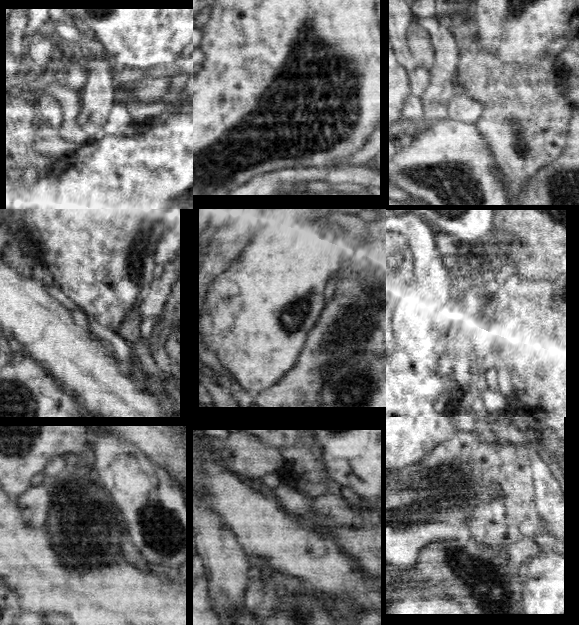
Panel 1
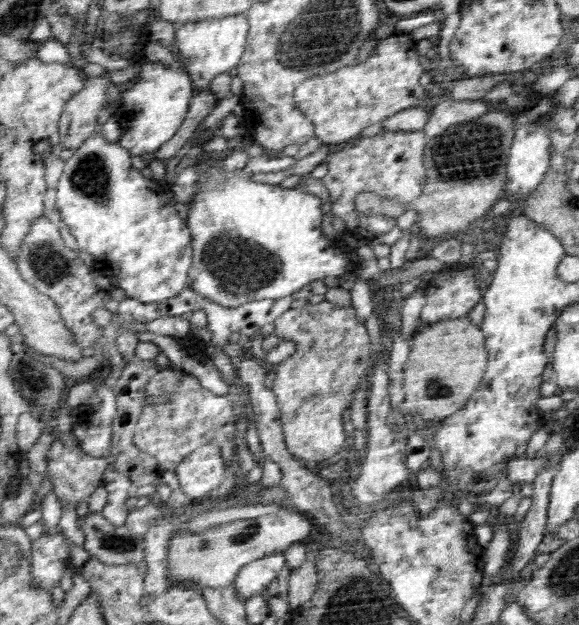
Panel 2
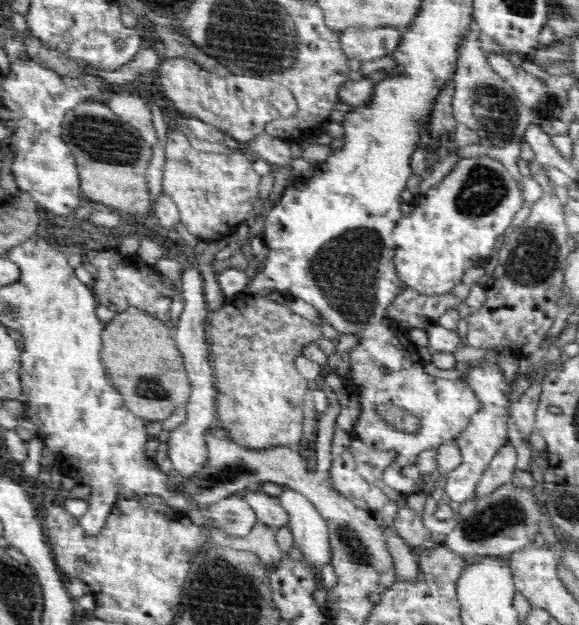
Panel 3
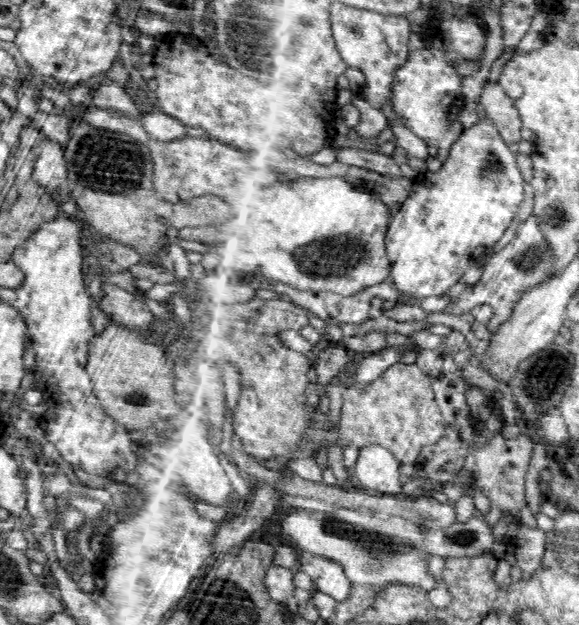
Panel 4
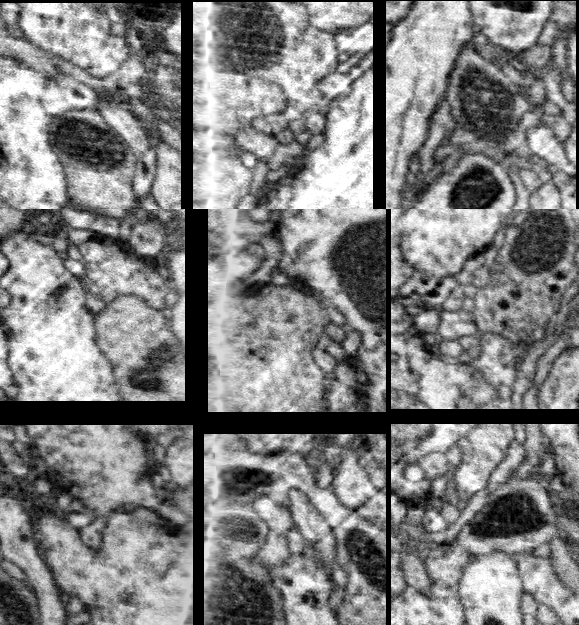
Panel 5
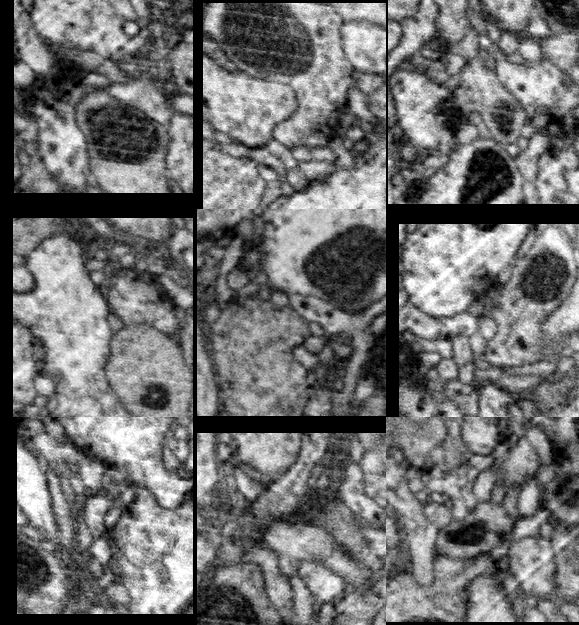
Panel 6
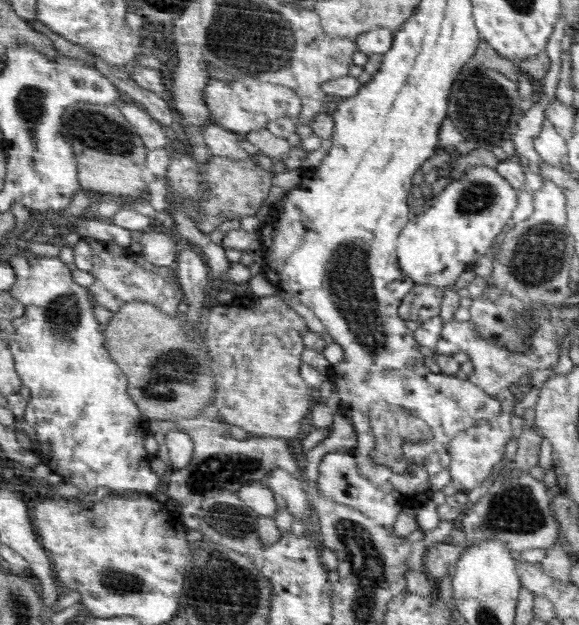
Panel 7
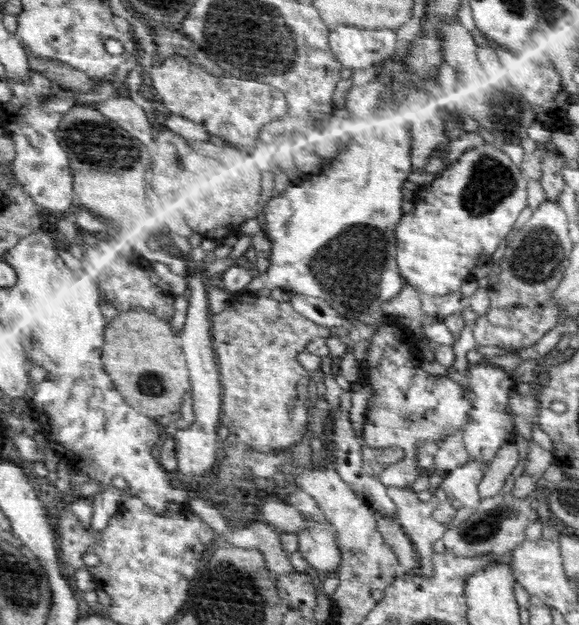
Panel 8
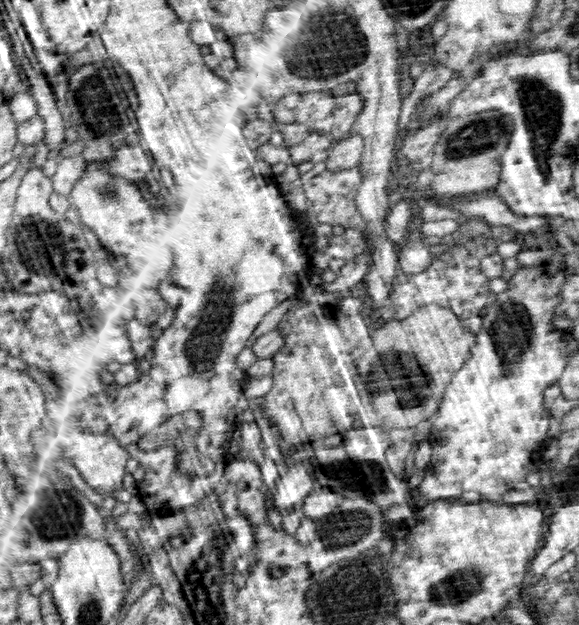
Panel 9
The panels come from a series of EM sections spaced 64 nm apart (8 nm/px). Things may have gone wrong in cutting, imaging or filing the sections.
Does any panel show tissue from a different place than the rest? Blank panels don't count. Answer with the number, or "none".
1

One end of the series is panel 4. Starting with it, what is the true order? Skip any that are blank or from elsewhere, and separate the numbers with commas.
4, 2, 6, 8, 3, 5, 7, 9

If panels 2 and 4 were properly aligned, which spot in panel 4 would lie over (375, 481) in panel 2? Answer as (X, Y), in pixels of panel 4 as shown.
(204, 474)

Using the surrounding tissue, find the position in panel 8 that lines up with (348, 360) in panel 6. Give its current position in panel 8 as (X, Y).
(349, 359)

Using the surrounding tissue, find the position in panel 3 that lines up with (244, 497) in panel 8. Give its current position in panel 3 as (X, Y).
(239, 500)

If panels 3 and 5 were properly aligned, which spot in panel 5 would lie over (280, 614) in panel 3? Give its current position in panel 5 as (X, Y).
(291, 624)

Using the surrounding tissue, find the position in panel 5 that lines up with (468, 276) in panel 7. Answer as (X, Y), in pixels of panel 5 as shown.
(473, 262)

